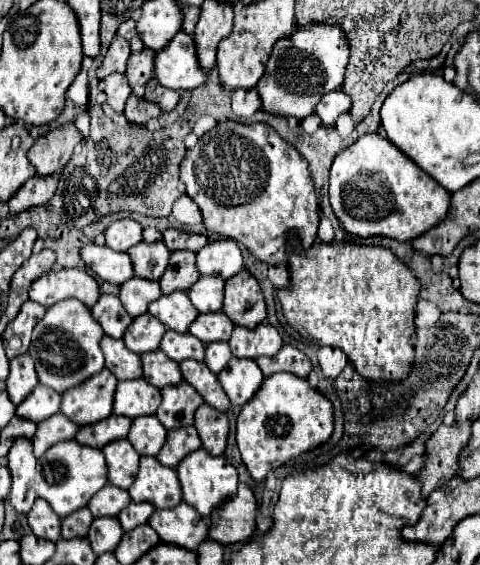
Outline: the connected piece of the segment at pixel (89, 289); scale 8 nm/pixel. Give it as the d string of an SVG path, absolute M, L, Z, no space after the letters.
M55 269L33 281L29 299L51 307L61 299L75 297L87 307L93 307L99 299L99 285L85 269Z

